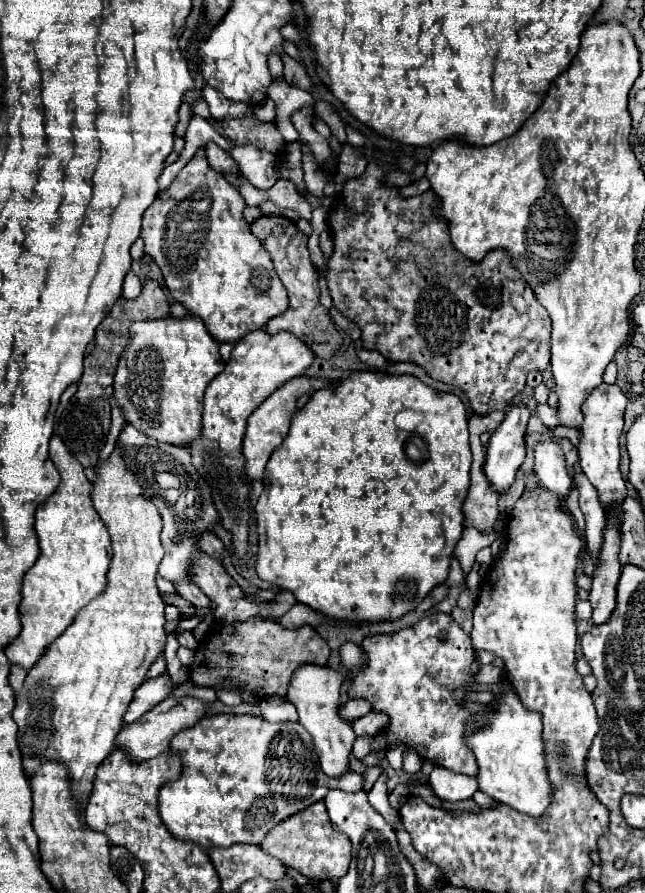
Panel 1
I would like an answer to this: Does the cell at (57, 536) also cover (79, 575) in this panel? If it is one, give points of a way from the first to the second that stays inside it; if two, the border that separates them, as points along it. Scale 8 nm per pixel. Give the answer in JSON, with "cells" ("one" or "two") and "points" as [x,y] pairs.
{"cells":"one","points":[[65,572]]}

